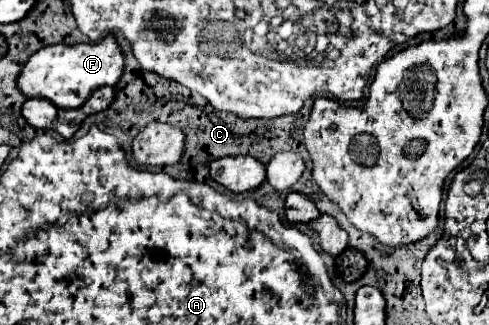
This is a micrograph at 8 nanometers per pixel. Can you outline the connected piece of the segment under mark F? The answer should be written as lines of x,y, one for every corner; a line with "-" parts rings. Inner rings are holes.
106,36
102,42
94,44
54,44
44,46
34,52
28,62
22,66
16,86
28,98
46,98
60,108
78,108
86,102
86,98
102,86
114,86
122,74
122,50
116,44
114,36

